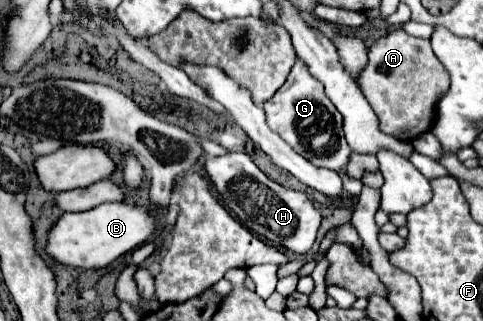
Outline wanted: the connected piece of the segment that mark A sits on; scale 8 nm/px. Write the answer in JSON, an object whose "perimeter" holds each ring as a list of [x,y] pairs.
{"perimeter":[[[395,28],[379,38],[369,48],[369,64],[359,78],[361,90],[379,118],[379,130],[411,142],[431,128],[437,116],[437,102],[449,88],[449,74],[431,50],[431,42],[409,36],[405,30]]]}

